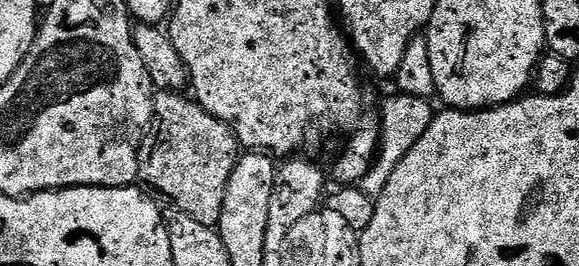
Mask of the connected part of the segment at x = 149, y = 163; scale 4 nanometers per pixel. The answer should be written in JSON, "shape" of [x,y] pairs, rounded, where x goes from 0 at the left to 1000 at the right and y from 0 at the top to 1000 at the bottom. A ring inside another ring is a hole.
{"shape":[[[280,342],[268,361],[263,481],[238,583],[238,680],[254,714],[268,711],[259,718],[275,744],[288,741],[307,782],[306,797],[313,812],[330,816],[339,823],[339,838],[370,853],[387,793],[387,733],[394,718],[394,673],[401,673],[401,643],[411,620],[415,549],[404,519],[404,496],[385,455],[352,417],[326,361],[314,361],[321,357],[307,342]]]}

